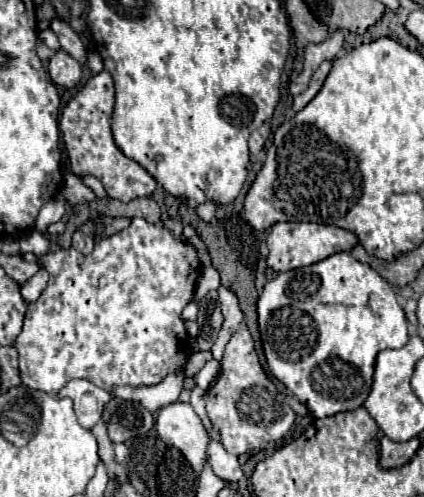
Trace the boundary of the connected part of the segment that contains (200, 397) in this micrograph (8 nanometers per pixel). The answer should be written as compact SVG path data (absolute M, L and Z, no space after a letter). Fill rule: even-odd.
M196 386L191 391L190 404L193 406L197 415L201 418L206 431L208 431L208 437L210 437L212 424L206 413L206 392Z

